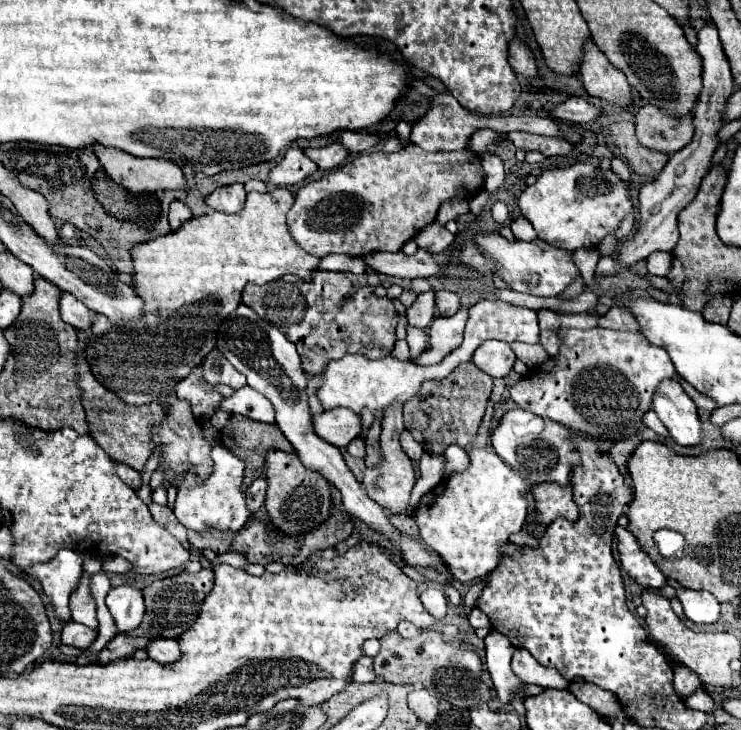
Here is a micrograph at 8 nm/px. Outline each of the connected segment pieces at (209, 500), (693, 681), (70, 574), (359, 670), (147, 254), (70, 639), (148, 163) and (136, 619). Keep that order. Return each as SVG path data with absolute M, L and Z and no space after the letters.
M221 443L213 447L211 457L215 463L211 477L203 485L199 485L193 473L187 475L185 483L177 491L177 501L175 501L173 513L181 525L195 529L199 533L205 533L209 527L215 527L223 533L239 531L249 519L249 509L245 505L245 487L243 487L245 463L235 453L231 453L227 447L223 447Z
M675 663L673 669L675 669L675 691L677 691L683 699L687 699L695 689L703 687L703 683L699 681L697 673L693 673L691 669L687 669L685 665Z
M63 549L57 553L55 559L49 563L39 563L31 567L27 573L29 577L41 581L45 595L51 599L55 613L61 621L67 621L71 617L69 613L69 597L77 589L79 579L83 575L81 569L83 557L77 551Z
M363 657L359 659L359 663L355 663L355 671L353 671L353 681L357 683L367 683L367 681L375 681L375 671L373 671L373 657Z
M273 187L267 193L251 191L247 195L247 203L239 213L207 213L203 217L193 217L185 221L177 231L159 235L145 243L137 243L131 247L133 259L133 289L143 299L143 317L131 325L137 337L147 345L131 345L127 331L113 325L107 317L97 314L91 325L91 335L87 341L87 363L91 373L97 377L103 387L113 391L129 405L145 405L151 401L163 401L169 393L175 391L177 381L185 379L215 347L219 323L235 311L241 303L241 291L247 283L265 285L285 273L293 273L303 281L311 279L311 273L319 265L319 257L309 255L291 239L285 223L285 215L293 205L293 193L285 187Z
M71 621L71 623L67 623L63 627L61 643L71 645L71 647L77 647L77 649L87 649L95 641L95 637L97 637L97 633L91 627Z
M99 143L93 145L93 153L97 155L99 163L105 167L107 175L119 183L121 187L127 187L129 191L157 191L157 189L181 189L185 185L185 179L183 179L183 173L181 173L181 167L171 163L171 161L165 161L165 159L155 159L155 157L135 157L135 155L129 155L121 149L115 149L115 147L103 147Z
M119 585L111 589L107 595L107 607L111 611L111 617L115 619L117 633L127 633L139 627L145 615L143 595L131 585Z

